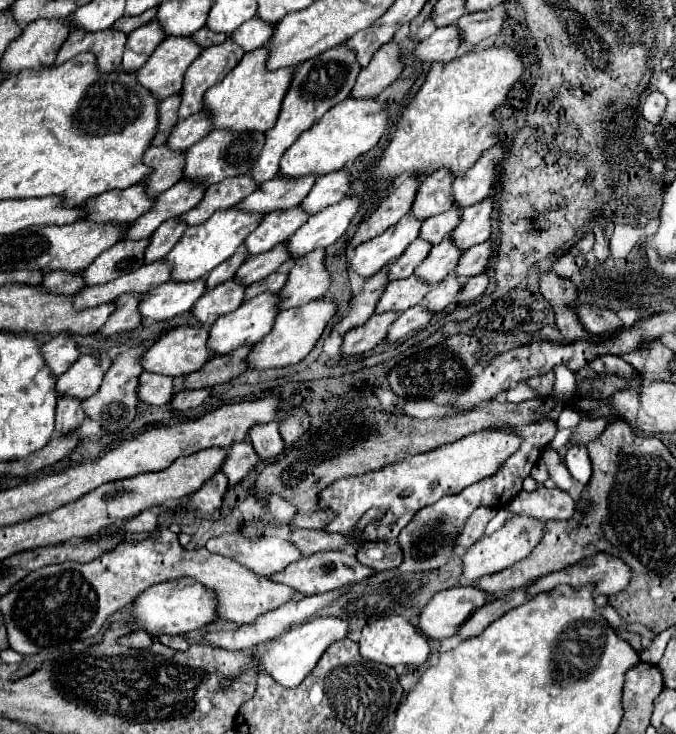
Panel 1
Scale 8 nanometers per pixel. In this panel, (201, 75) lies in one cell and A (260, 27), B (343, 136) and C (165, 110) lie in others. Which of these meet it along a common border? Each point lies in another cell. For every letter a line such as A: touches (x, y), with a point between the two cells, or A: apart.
A: touches (237, 44)
B: apart
C: touches (179, 106)

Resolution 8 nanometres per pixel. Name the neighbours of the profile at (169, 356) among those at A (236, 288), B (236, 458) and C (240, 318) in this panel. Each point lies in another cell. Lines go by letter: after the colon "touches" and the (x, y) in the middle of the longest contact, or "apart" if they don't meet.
A: touches (204, 326)
B: apart
C: touches (206, 342)

